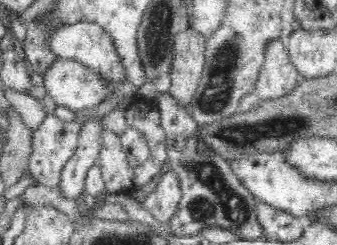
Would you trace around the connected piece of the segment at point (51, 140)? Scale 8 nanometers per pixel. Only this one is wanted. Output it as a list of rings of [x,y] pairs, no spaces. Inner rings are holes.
[[[54,114],[45,117],[31,137],[29,170],[37,180],[56,185],[60,171],[77,150],[80,127],[77,122],[62,120]]]

